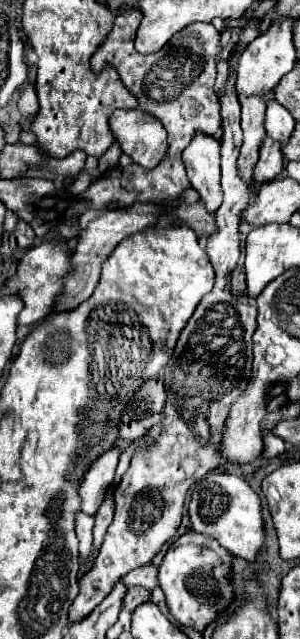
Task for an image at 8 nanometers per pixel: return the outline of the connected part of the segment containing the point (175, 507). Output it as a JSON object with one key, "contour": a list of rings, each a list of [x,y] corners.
{"contour":[[[246,19],[236,49],[236,65],[230,69],[224,87],[218,93],[220,115],[222,115],[222,191],[224,201],[216,211],[218,217],[218,233],[208,237],[208,257],[216,273],[214,289],[202,297],[194,315],[182,329],[174,357],[170,365],[164,369],[166,393],[168,401],[164,407],[164,433],[156,439],[154,447],[138,451],[122,481],[118,483],[116,497],[116,513],[114,521],[108,527],[104,543],[98,551],[94,567],[80,579],[80,595],[74,599],[70,607],[70,621],[80,621],[102,599],[110,593],[120,577],[128,571],[146,565],[160,551],[160,547],[174,537],[182,521],[184,499],[194,481],[204,477],[208,471],[216,469],[222,463],[222,437],[226,419],[230,413],[230,405],[236,397],[246,391],[250,379],[252,365],[252,335],[256,331],[256,315],[258,309],[254,305],[236,303],[230,291],[230,273],[240,257],[240,239],[238,239],[238,213],[246,209],[252,191],[250,185],[242,179],[238,171],[238,153],[242,145],[242,129],[240,129],[240,103],[236,97],[236,77],[238,77],[238,61],[246,45],[250,45],[260,35],[260,19]]]}

